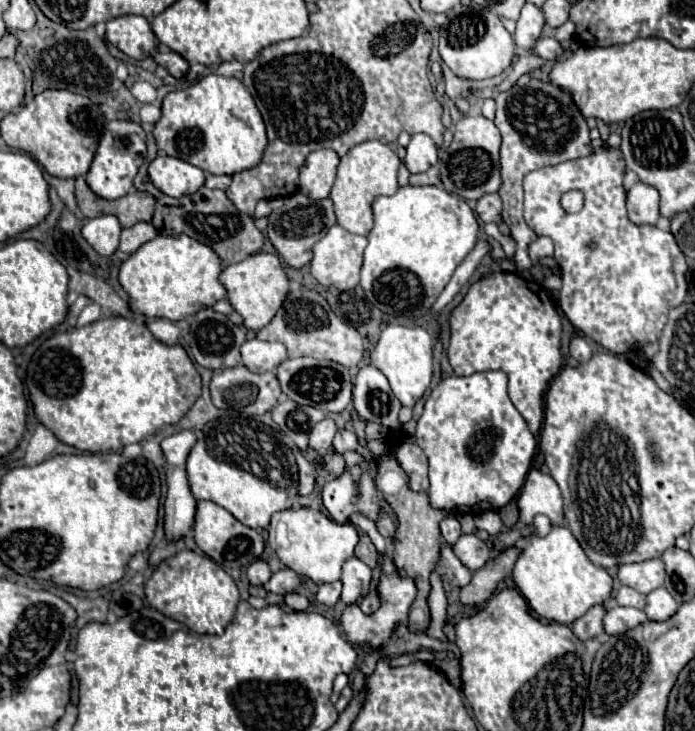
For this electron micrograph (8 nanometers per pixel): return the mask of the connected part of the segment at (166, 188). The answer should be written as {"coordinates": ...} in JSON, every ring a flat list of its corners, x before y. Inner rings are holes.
{"coordinates":[[159,154,149,164,149,178,163,194,179,198,197,192,205,182,205,172,179,158]]}

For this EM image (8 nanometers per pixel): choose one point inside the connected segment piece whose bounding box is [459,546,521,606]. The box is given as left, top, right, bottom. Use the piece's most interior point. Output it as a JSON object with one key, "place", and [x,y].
{"place":[485,580]}

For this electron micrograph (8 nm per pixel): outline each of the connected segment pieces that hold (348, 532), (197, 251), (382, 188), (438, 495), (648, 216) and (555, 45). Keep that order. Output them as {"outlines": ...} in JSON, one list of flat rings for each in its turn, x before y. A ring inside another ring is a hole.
{"outlines":[[[289,508,277,512,269,524,269,544,275,548,279,560,315,584,335,582,341,578,341,566,353,556,357,540,357,532,351,524,333,522,323,512,311,508]],[[187,234,157,236,131,254,119,270,119,282,129,294,131,310,143,316,157,316,167,320,185,320,203,308,227,298,225,286,219,282,223,264,213,248,191,240]],[[367,140,357,146,353,146,339,164,337,180,331,188,331,200,335,204,335,214,339,226,353,234,367,236,373,228,373,212,371,204,377,196,381,194,395,194,399,184,397,184,397,170,399,170,399,158,397,154,383,142,379,140]],[[495,370,477,372,467,378,461,376,445,378,437,388,433,388,429,398,425,400,425,410,421,420,417,422,415,436,419,448,429,458,431,506,447,508,449,512,461,512,461,514,481,514,485,510,503,508,524,485,537,448,535,436,529,432,523,416,517,412,517,408,507,396,507,374],[447,472,451,474,449,480,445,480]],[[637,182,627,192,629,220,639,226,655,226,659,220,659,192,643,182]],[[539,38,539,42,535,44,535,52,543,58,543,60,559,60,563,56,563,48,555,38]]]}

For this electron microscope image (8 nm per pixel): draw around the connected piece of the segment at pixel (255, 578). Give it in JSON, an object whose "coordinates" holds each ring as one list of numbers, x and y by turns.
{"coordinates":[[255,560,249,570,247,570,247,578,253,586,263,586,269,578,271,578,271,570,269,564,265,560]]}

